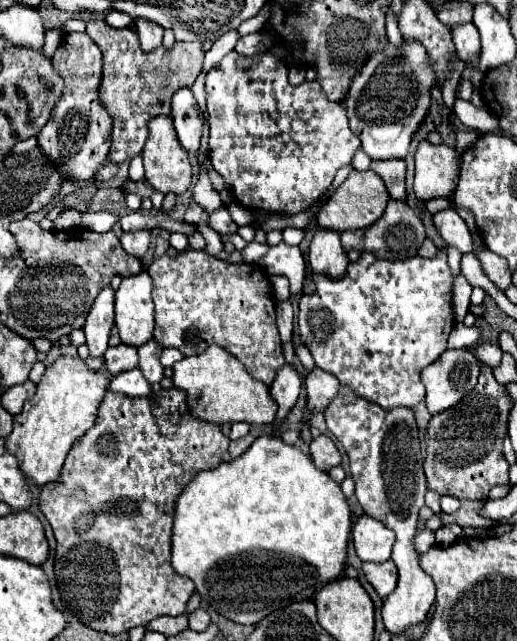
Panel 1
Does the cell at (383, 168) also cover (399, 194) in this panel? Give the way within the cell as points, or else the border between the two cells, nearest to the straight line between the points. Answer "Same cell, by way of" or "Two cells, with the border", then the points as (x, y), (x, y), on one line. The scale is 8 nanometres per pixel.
Same cell, by way of (390, 181)

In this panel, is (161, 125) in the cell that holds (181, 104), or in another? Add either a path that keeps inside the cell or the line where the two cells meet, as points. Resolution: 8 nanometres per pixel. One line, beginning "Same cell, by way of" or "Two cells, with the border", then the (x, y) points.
Two cells, with the border (170, 115), (173, 120), (173, 125), (178, 140), (180, 141), (182, 148), (184, 148), (184, 150), (186, 150), (186, 152), (189, 154)

